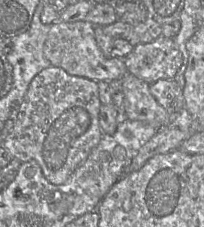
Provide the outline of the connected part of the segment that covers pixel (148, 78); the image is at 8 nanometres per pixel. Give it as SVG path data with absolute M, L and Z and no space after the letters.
M161 35L153 42L134 46L123 61L129 73L150 85L161 79L174 79L182 65L182 54L173 39Z

